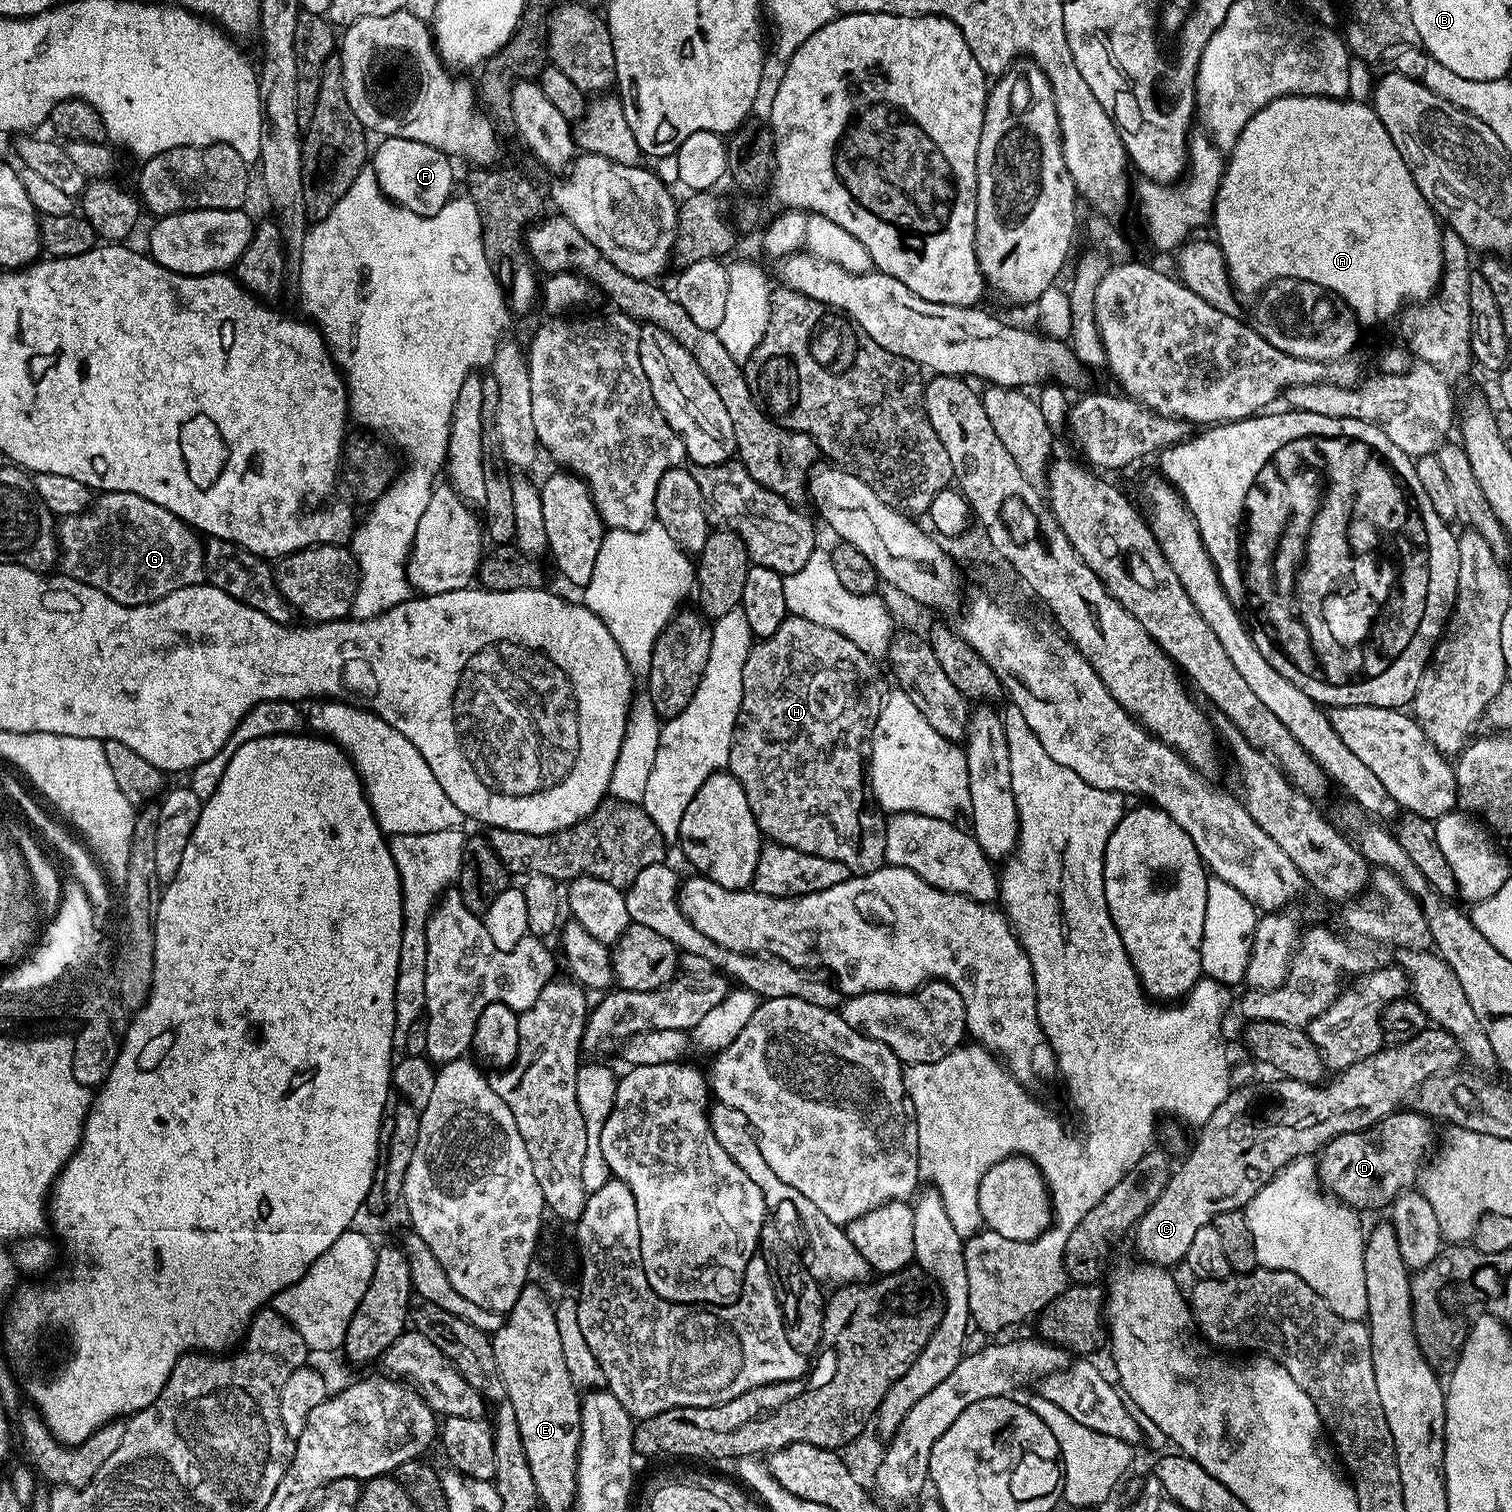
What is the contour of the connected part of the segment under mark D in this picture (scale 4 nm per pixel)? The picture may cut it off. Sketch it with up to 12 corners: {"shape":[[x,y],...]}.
{"shape":[[1397,1110],[1329,1140],[1316,1174],[1357,1210],[1421,1179],[1433,1121]]}

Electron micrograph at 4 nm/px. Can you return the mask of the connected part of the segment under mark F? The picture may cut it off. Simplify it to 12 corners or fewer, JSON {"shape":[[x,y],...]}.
{"shape":[[383,137],[372,169],[385,196],[419,216],[454,194],[440,148]]}

